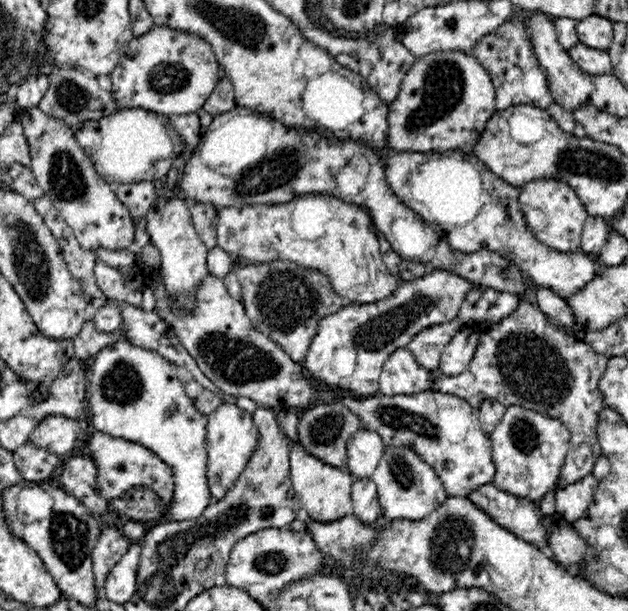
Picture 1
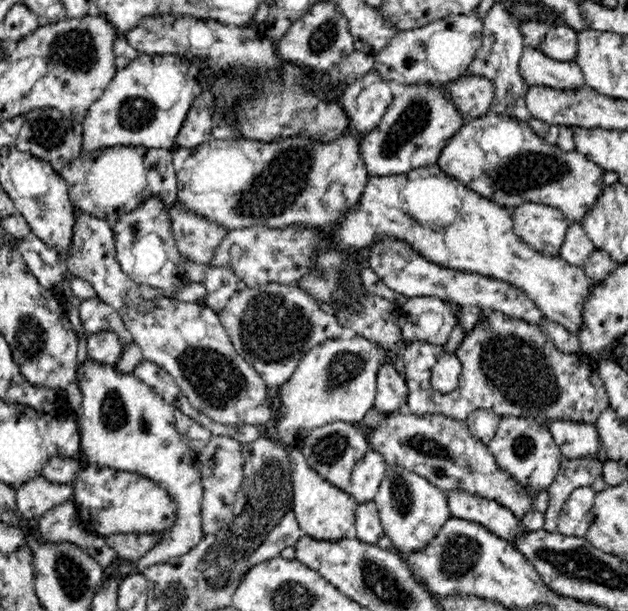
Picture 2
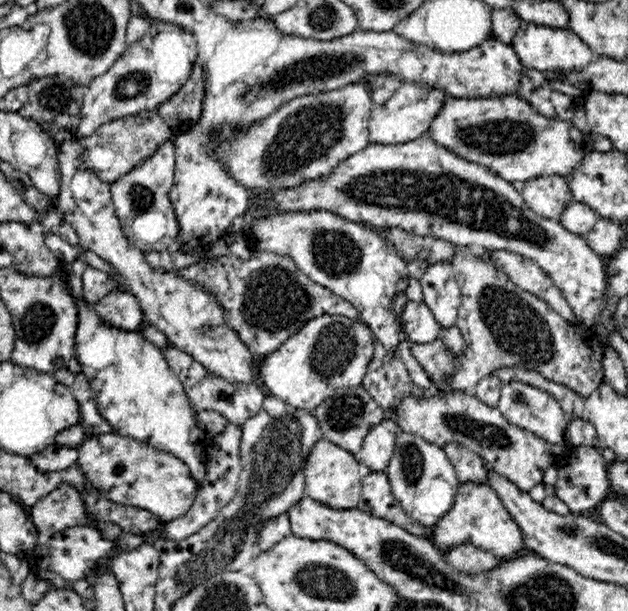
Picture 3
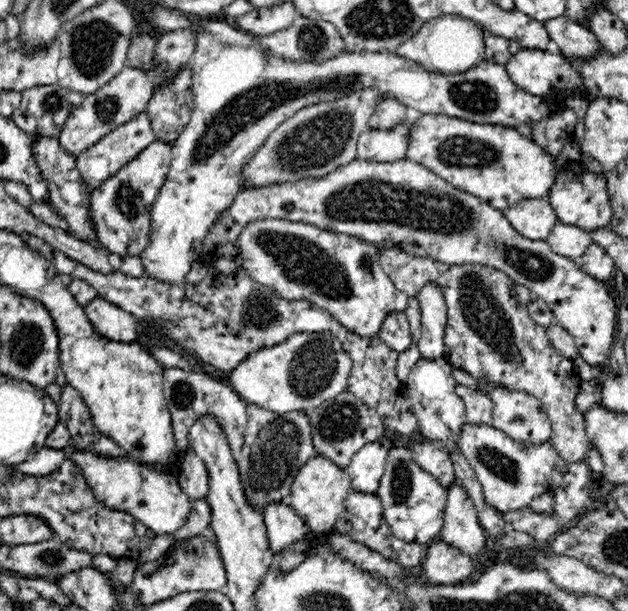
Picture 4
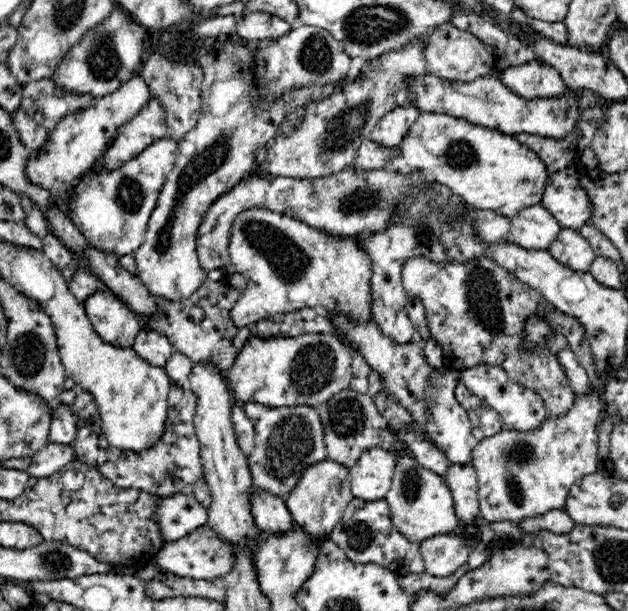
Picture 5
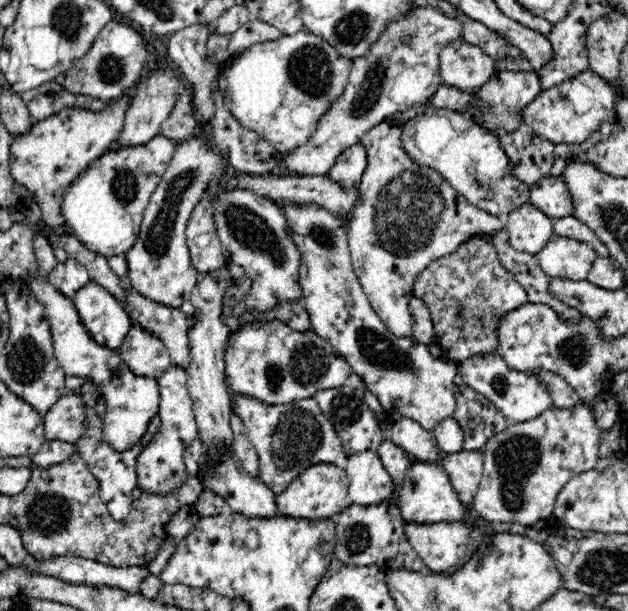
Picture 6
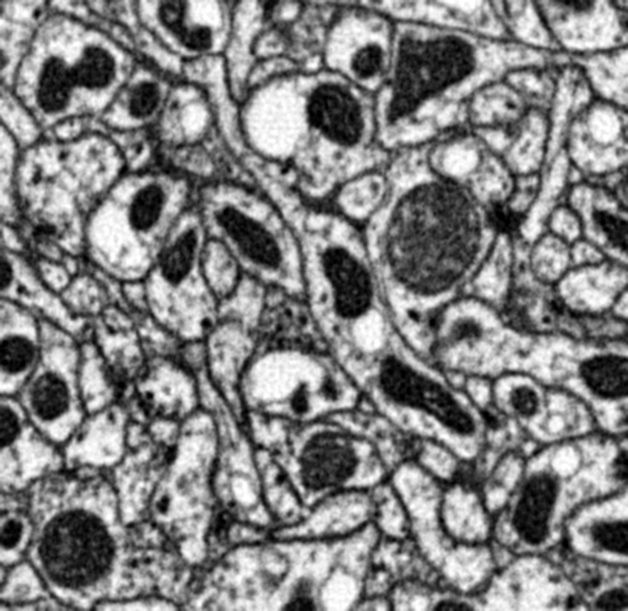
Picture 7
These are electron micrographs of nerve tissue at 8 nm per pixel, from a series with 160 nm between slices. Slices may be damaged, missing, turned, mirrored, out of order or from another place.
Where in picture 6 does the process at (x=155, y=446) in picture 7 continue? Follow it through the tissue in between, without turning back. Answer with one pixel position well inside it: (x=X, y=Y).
(x=115, y=470)

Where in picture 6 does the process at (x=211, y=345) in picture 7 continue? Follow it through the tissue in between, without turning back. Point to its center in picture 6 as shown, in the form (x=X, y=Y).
(x=209, y=335)

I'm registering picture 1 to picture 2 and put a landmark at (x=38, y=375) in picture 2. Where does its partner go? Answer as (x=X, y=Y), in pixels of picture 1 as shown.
(x=44, y=335)

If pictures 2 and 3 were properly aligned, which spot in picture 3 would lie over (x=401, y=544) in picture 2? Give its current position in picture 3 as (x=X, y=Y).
(x=410, y=513)

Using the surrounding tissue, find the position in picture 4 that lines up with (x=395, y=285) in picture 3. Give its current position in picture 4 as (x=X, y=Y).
(x=387, y=302)

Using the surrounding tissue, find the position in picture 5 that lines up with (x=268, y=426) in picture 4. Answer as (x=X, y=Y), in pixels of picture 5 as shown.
(x=274, y=429)

